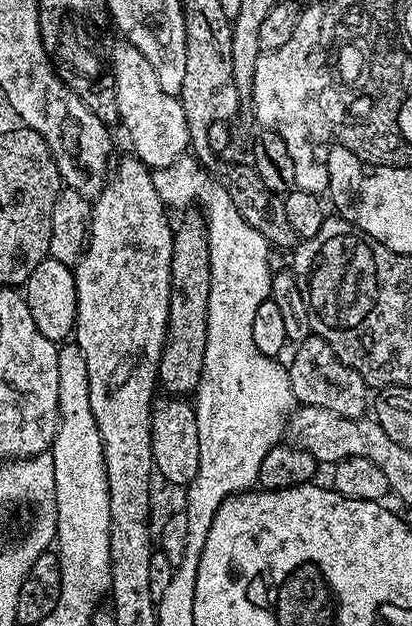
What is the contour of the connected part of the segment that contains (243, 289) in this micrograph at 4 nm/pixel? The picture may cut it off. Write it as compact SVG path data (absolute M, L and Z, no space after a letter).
M183 154L171 165L156 168L152 176L155 193L170 208L189 207L197 199L198 205L205 207L203 215L209 232L211 297L207 301L207 353L195 392L199 469L188 484L193 492L187 495L187 545L189 555L196 557L207 541L207 533L211 533L211 521L215 521L219 505L233 495L257 487L259 465L271 448L282 442L295 400L286 364L261 353L252 337L255 313L273 290L269 242L243 219L227 189L192 154Z

